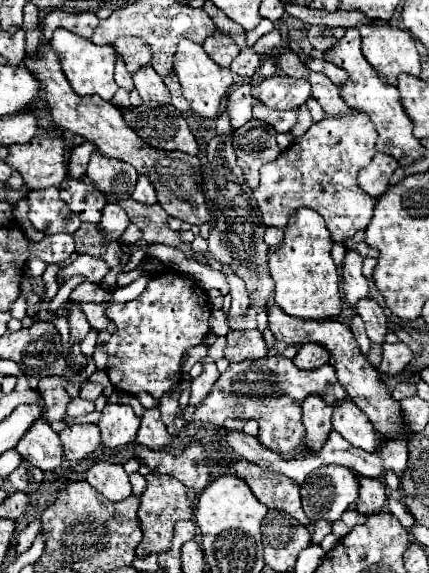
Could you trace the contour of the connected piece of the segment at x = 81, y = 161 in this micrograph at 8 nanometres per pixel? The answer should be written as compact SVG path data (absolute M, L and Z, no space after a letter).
M86 141L86 143L78 145L78 147L74 147L74 151L70 153L70 159L68 159L68 175L70 175L72 179L84 177L84 173L86 173L86 163L90 161L90 155L92 155L94 151L96 151L96 147L94 147L90 141Z

